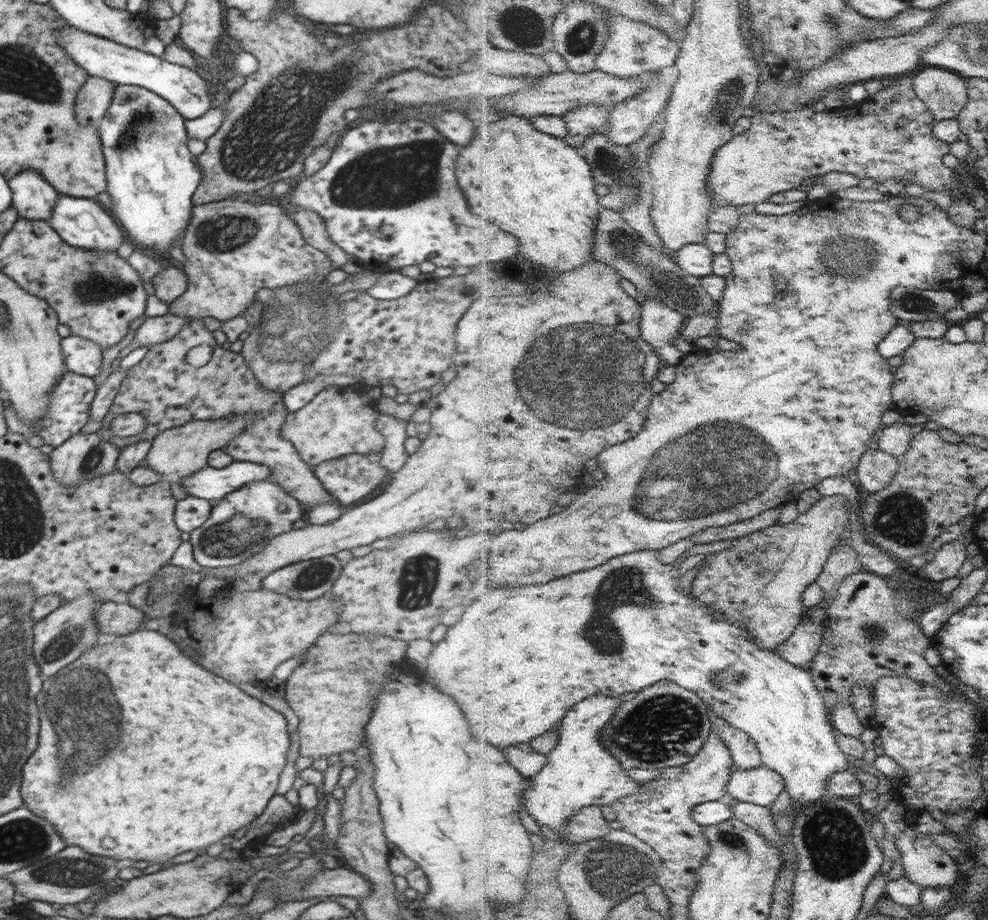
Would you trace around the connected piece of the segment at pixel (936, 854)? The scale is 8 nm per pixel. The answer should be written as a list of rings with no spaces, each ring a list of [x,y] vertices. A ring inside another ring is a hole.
[[[911,825],[897,839],[906,874],[912,882],[922,888],[949,886],[954,894],[960,896],[956,893],[959,869],[956,868],[956,860],[940,845],[934,844],[930,834],[922,833]]]

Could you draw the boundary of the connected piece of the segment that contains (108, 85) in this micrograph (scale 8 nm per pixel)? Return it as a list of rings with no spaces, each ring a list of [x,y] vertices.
[[[89,75],[75,98],[77,123],[82,126],[96,124],[106,114],[116,85],[118,84],[106,78]]]

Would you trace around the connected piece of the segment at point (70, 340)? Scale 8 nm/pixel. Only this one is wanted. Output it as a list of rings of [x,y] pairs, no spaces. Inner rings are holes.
[[[70,335],[61,338],[60,346],[68,371],[92,378],[100,374],[102,350],[95,342]]]

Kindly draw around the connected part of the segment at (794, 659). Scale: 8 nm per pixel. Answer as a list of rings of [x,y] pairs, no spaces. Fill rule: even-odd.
[[[810,620],[806,624],[801,624],[792,638],[784,645],[780,645],[776,652],[782,658],[786,658],[788,662],[810,670],[816,656],[821,652],[822,645],[824,645],[826,631],[825,621],[816,624],[816,622]]]

